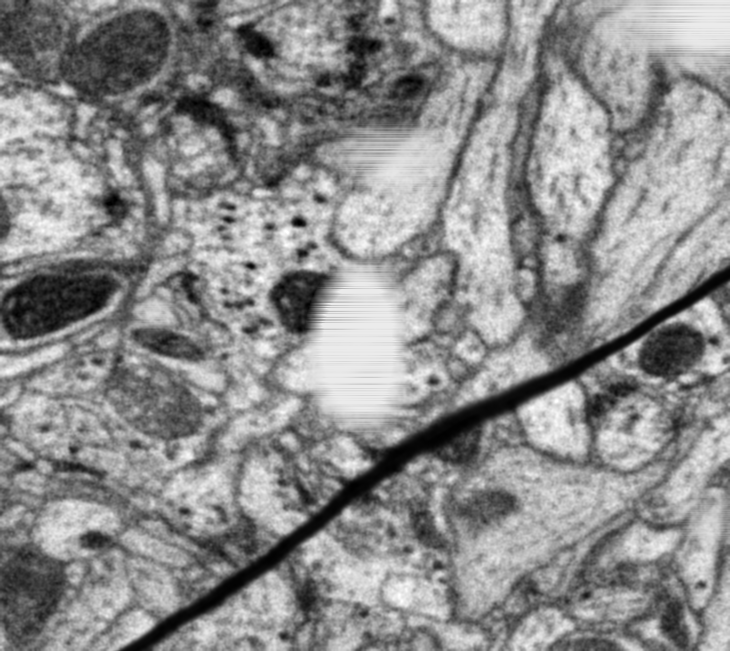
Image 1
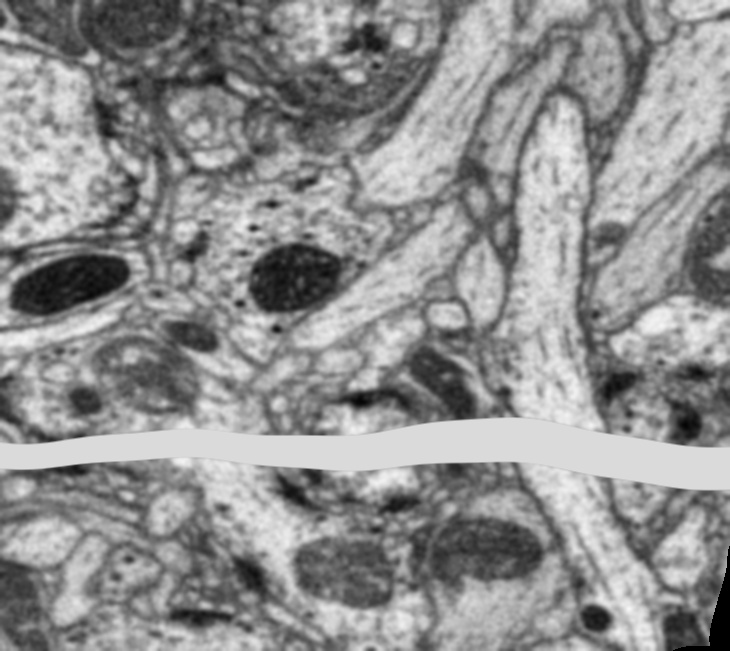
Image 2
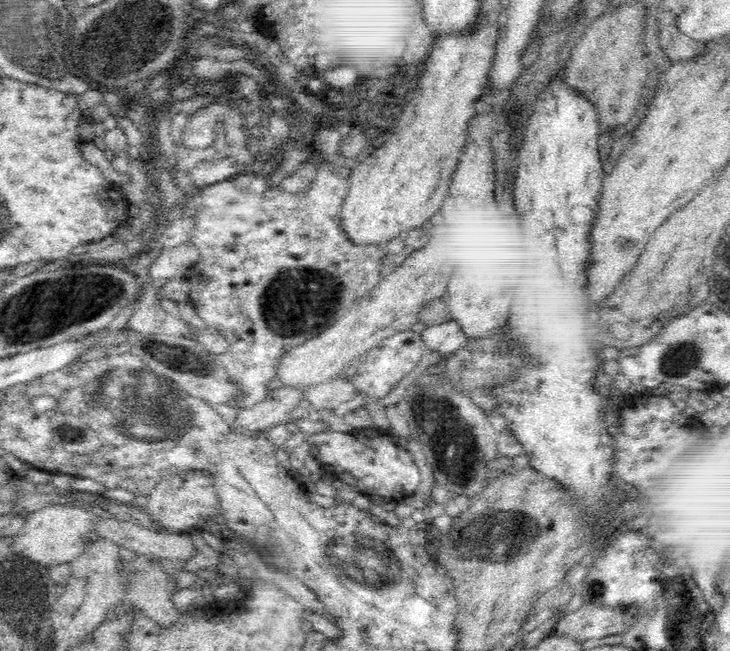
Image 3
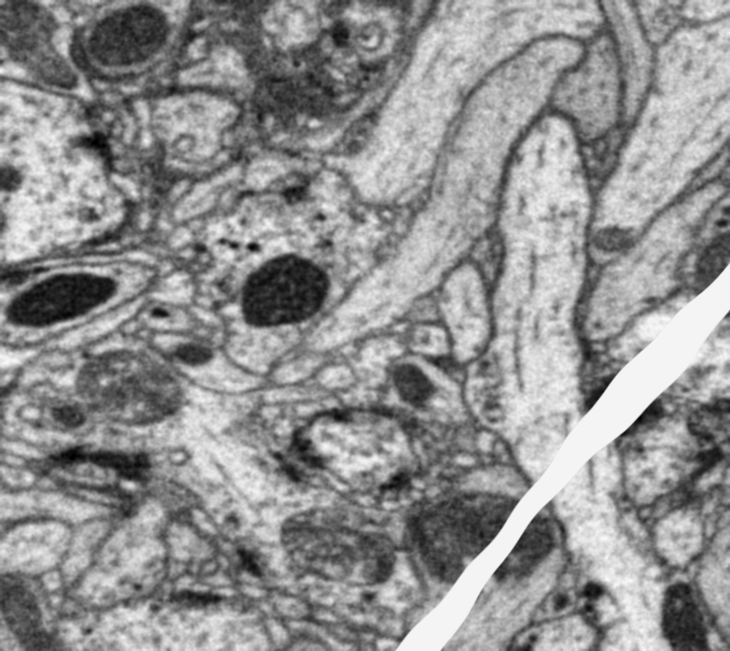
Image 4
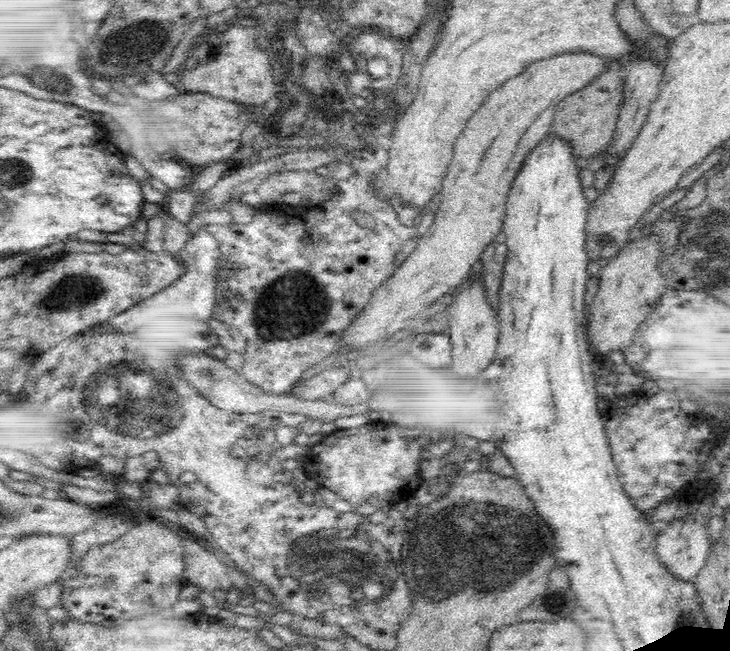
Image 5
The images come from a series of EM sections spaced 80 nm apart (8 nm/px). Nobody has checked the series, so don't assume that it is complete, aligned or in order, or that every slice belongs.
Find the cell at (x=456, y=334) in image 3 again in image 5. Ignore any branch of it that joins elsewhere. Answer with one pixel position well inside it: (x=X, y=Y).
(x=434, y=349)

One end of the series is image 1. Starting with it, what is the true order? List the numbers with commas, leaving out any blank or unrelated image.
1, 3, 2, 4, 5

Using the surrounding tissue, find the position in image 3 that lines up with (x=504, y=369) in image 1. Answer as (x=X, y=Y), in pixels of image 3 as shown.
(x=482, y=345)

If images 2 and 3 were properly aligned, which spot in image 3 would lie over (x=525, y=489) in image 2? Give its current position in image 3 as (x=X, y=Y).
(x=529, y=472)

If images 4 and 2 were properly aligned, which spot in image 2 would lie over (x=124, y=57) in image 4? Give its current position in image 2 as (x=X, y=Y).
(x=137, y=33)

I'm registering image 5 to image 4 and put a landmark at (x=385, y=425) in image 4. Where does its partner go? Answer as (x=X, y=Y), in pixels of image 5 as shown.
(x=387, y=439)

